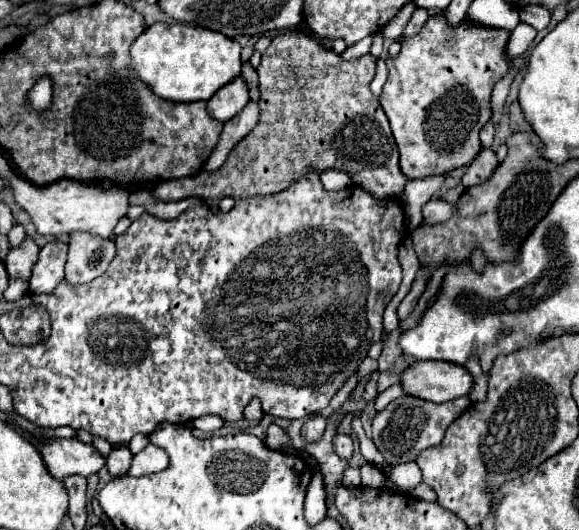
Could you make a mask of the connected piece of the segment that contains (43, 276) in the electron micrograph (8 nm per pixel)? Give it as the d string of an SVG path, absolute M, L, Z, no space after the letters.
M52 240L40 250L28 280L32 292L52 292L60 284L60 280L64 278L66 248L68 246L64 242Z

